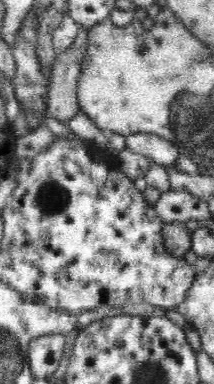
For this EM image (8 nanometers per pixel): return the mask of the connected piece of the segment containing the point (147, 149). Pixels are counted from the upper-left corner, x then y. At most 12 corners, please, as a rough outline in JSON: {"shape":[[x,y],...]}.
{"shape":[[133,133],[125,145],[163,167],[180,156],[172,142]]}

